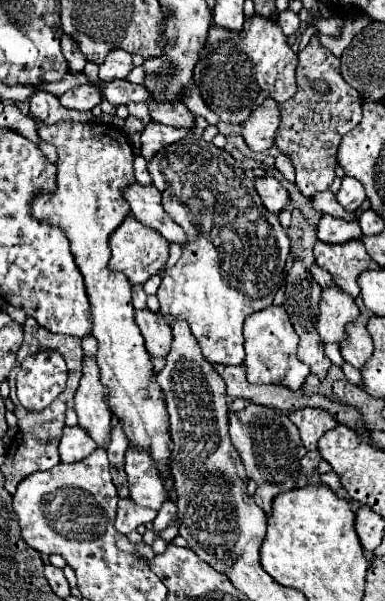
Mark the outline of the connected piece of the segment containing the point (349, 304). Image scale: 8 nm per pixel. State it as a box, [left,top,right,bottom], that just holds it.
[318,287,360,343]

